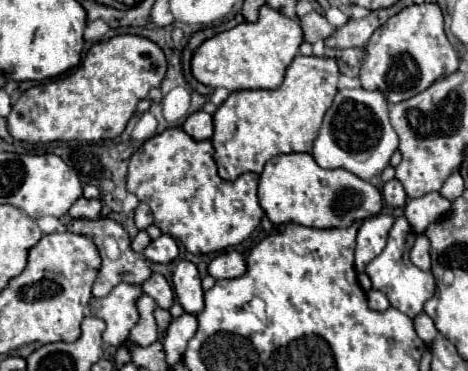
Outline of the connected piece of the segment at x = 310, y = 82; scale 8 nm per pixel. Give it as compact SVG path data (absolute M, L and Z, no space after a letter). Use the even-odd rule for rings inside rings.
M296 55L278 89L234 91L214 113L214 161L222 179L236 179L246 171L262 173L264 163L284 153L310 153L320 123L338 91L338 63L334 57Z

